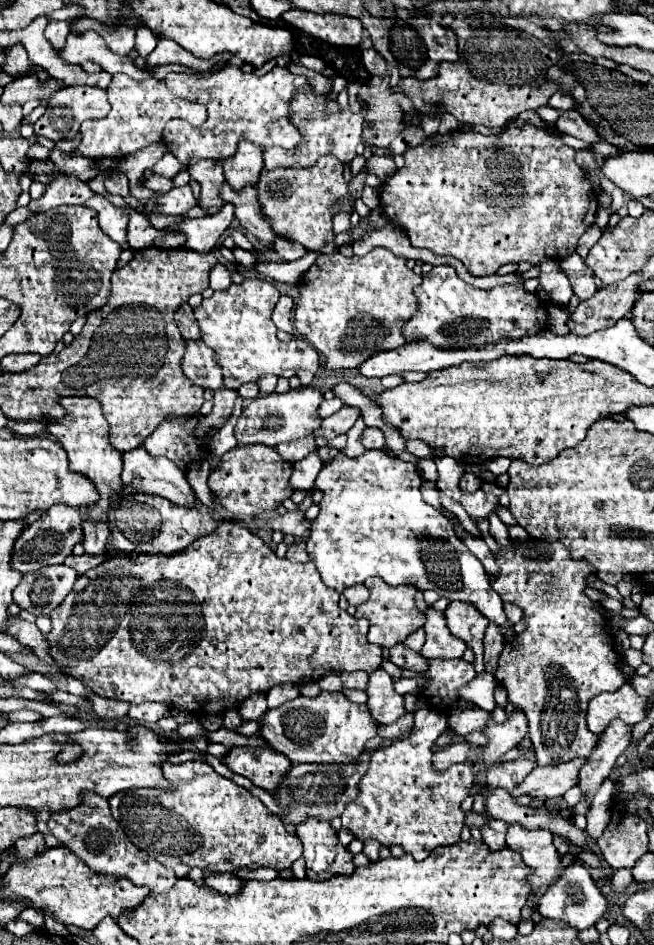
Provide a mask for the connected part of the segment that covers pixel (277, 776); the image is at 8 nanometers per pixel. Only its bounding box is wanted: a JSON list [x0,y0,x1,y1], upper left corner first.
[223,748,291,794]

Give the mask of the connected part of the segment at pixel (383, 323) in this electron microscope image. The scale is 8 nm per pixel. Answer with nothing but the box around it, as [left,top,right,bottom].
[295,248,421,372]

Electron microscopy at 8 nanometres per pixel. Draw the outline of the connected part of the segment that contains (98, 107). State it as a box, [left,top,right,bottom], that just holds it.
[35,86,111,140]

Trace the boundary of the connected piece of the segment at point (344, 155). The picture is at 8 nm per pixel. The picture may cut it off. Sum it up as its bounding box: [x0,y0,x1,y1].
[263,82,363,168]

